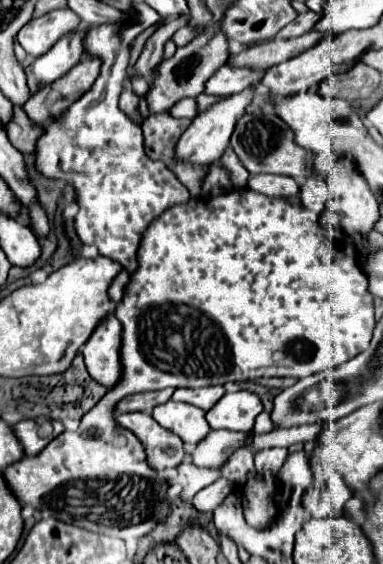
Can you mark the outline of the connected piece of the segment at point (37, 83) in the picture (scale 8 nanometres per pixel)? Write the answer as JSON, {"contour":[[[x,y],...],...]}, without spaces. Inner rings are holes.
{"contour":[[[87,27],[77,31],[77,35],[67,35],[65,39],[59,39],[55,47],[51,47],[45,55],[37,57],[29,67],[25,67],[31,95],[35,95],[41,87],[51,85],[53,81],[69,73],[81,61],[81,35],[85,35],[85,31]]]}

